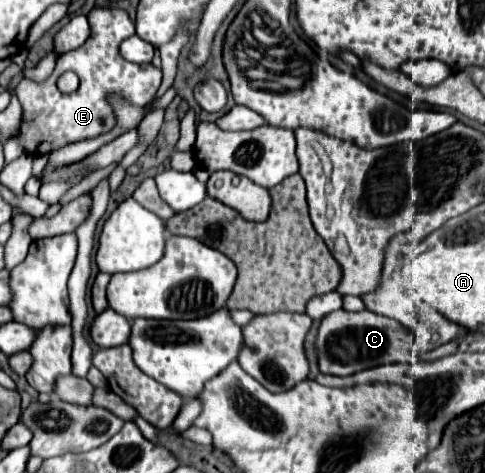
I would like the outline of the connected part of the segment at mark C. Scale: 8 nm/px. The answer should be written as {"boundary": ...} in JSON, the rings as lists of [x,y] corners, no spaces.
{"boundary":[[[338,309],[322,317],[314,347],[316,347],[320,373],[346,377],[370,367],[410,361],[412,343],[414,343],[414,335],[410,335],[406,327],[402,327],[398,321],[390,317],[372,313],[366,309],[356,313]]]}

